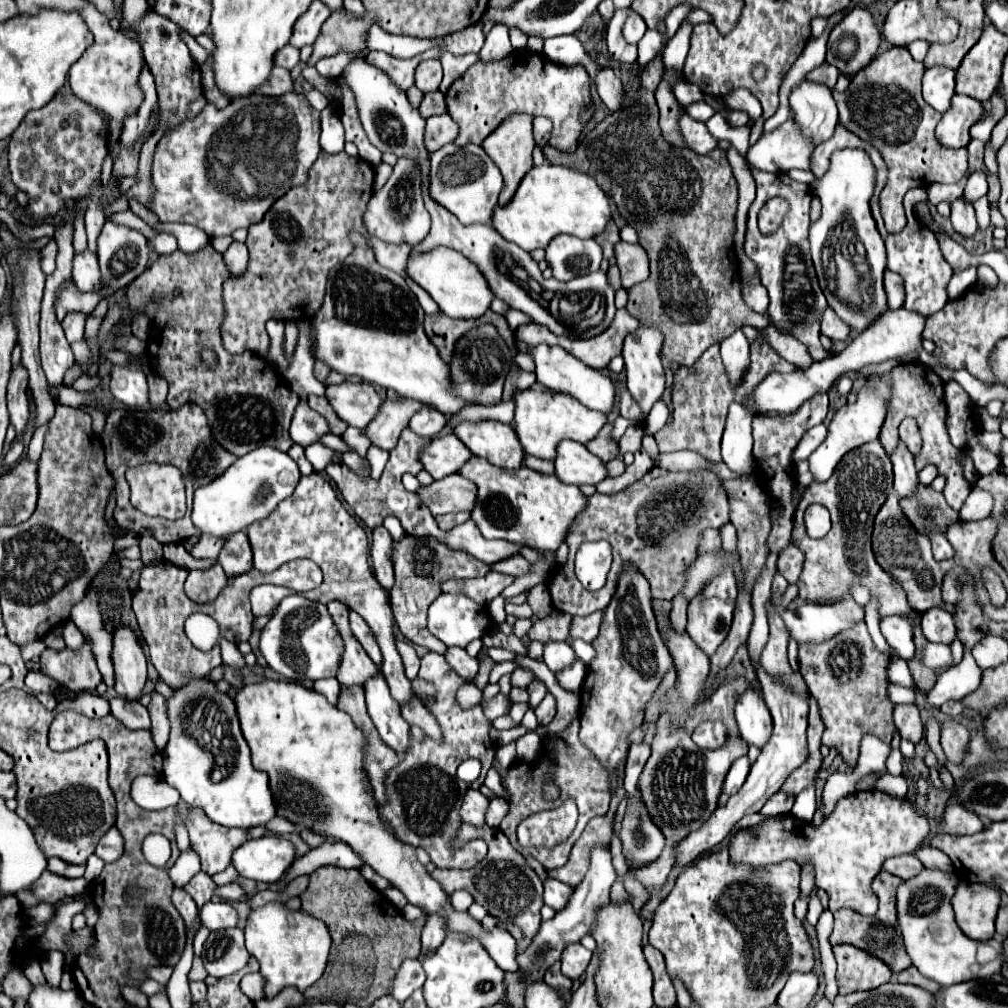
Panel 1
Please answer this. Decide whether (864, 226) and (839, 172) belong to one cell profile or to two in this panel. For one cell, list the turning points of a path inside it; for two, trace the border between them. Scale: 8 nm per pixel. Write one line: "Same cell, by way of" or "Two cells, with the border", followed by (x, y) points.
Same cell, by way of (861, 223), (853, 186)

